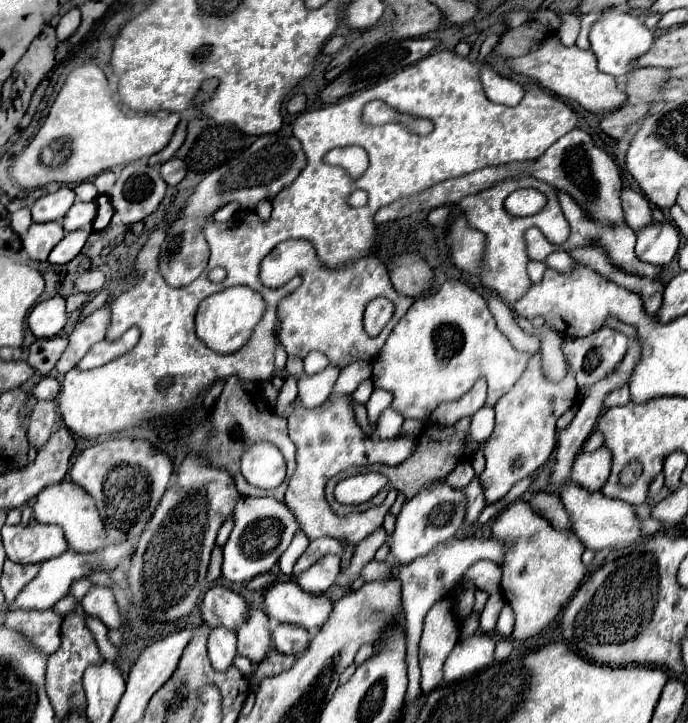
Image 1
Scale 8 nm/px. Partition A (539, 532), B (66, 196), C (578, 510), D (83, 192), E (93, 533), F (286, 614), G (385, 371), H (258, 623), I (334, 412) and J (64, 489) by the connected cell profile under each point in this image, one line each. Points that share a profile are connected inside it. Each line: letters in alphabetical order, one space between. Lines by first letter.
A
B
C
D
E J
F
G
H
I

